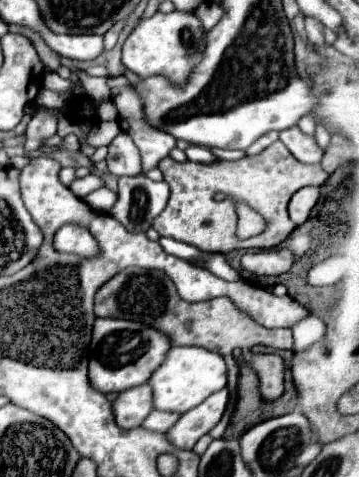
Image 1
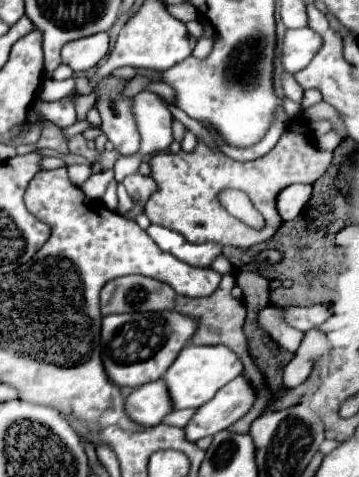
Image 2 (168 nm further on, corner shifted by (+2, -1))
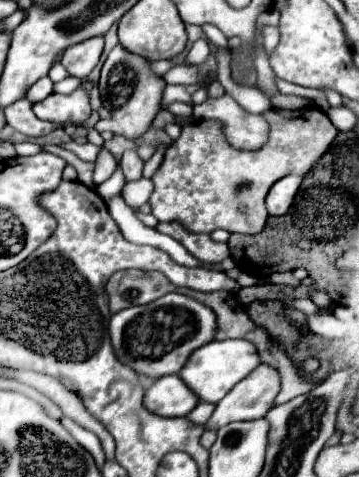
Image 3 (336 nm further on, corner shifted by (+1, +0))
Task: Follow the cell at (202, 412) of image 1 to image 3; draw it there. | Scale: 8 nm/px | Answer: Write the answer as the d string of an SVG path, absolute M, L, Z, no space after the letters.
M259 365L257 369L253 369L253 373L249 373L249 377L241 379L217 405L213 415L209 417L209 421L205 423L205 429L221 429L233 421L251 421L251 419L261 419L265 417L265 413L273 407L273 399L279 393L279 373L269 367L269 365Z

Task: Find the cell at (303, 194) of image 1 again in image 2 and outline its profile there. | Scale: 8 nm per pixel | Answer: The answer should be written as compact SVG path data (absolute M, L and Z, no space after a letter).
M292 184L280 190L280 194L276 196L276 210L280 218L294 220L302 212L304 204L310 200L310 194L312 194L312 186L308 184Z

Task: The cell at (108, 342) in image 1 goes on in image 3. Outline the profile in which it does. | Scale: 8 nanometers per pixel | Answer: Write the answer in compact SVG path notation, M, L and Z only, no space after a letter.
M169 293L149 305L119 311L109 321L109 337L117 359L135 373L153 379L179 373L189 355L213 339L215 329L217 323L211 309L179 293Z

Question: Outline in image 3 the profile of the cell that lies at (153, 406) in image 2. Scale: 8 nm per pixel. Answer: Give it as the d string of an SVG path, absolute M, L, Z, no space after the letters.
M177 375L157 379L143 397L145 409L161 417L185 417L197 403L197 397Z

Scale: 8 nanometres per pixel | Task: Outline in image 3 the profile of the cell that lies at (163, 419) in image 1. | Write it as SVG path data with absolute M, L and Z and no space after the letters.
M199 403L189 415L187 415L187 419L189 421L193 421L195 425L203 425L209 417L211 417L211 413L213 413L213 409L215 409L215 405L209 405L209 403Z

